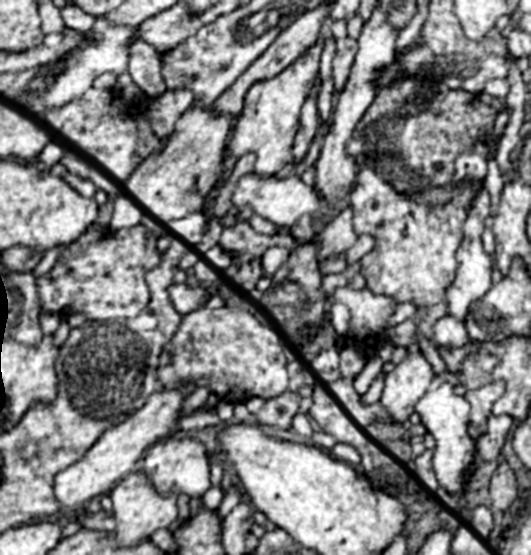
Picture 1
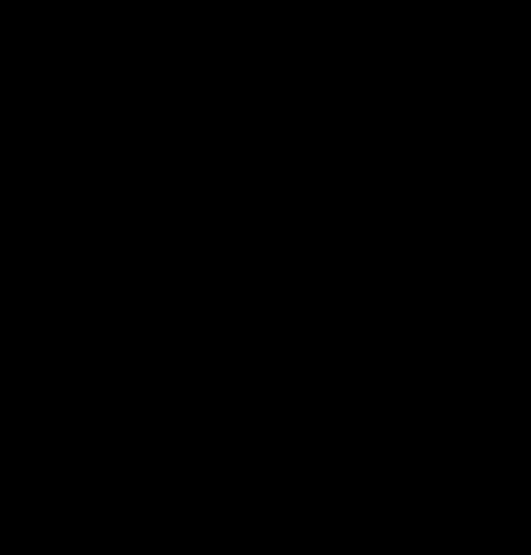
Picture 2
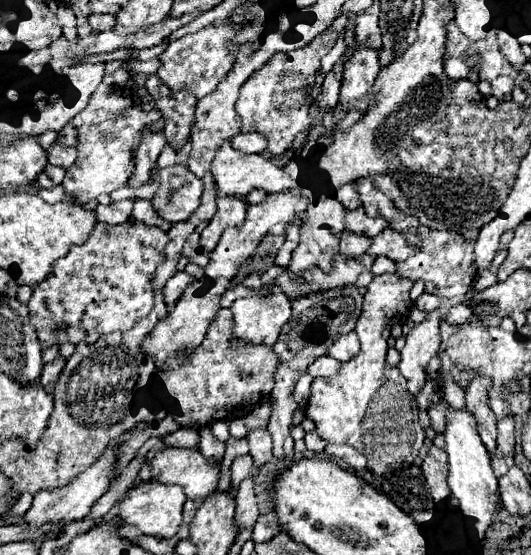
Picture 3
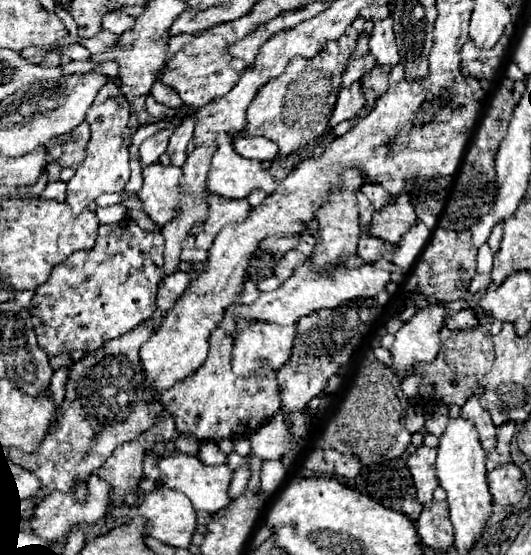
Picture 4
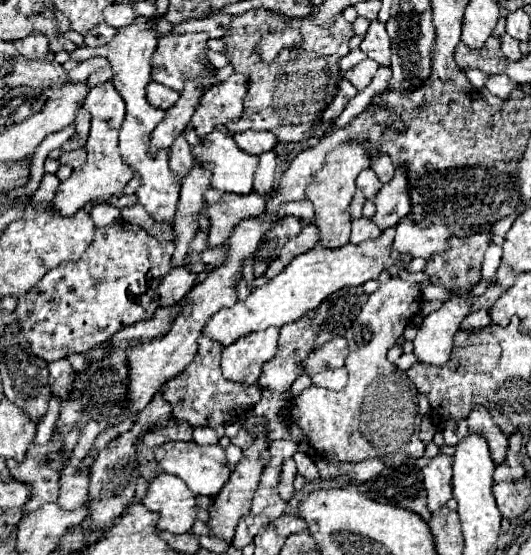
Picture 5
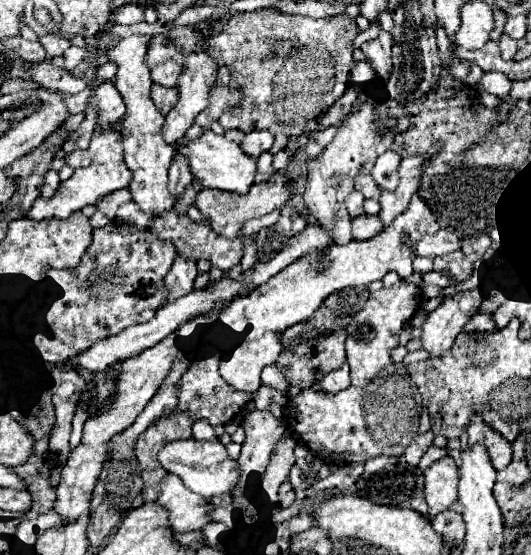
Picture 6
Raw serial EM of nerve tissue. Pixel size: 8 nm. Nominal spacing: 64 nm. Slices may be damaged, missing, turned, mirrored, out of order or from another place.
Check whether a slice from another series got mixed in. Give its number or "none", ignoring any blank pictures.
none

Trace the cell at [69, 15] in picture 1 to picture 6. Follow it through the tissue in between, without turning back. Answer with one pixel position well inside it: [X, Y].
[131, 14]

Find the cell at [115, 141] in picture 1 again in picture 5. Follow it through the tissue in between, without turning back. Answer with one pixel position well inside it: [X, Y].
[105, 173]

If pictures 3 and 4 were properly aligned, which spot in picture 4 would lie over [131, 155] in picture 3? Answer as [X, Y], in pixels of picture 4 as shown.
[132, 156]

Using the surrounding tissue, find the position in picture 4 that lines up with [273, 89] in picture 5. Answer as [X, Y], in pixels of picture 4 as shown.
[281, 97]

